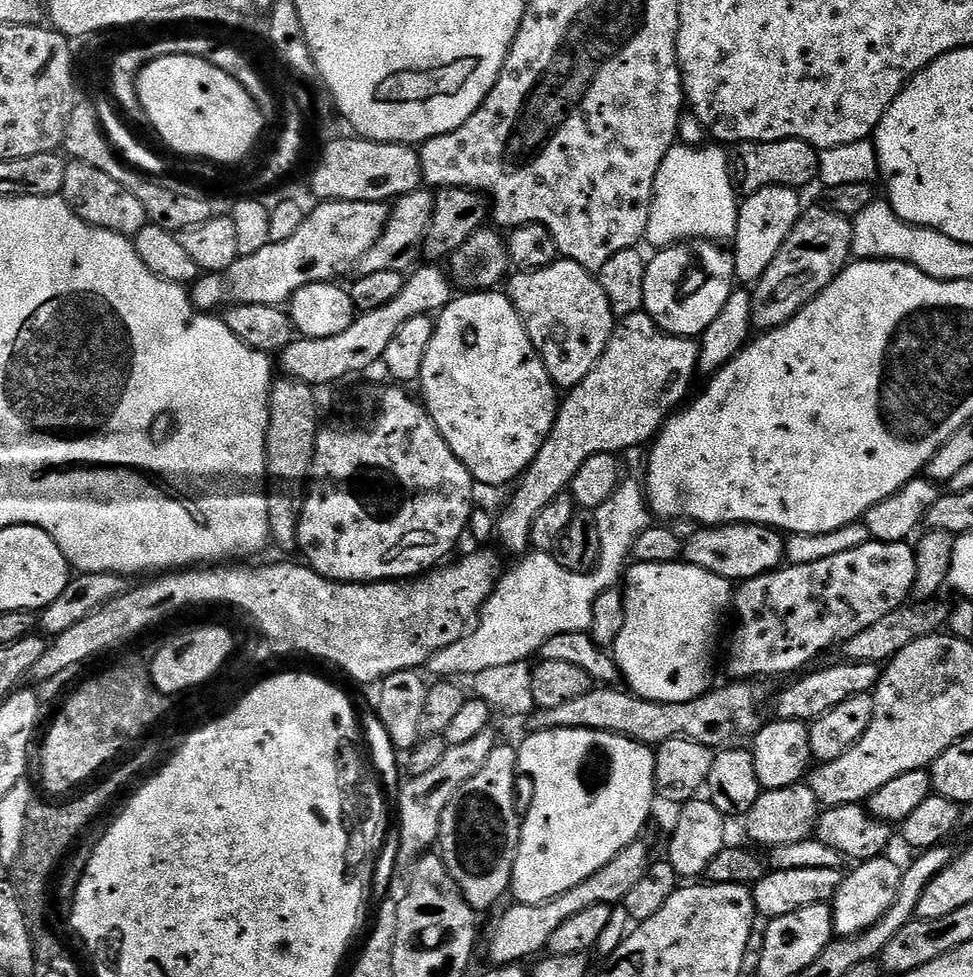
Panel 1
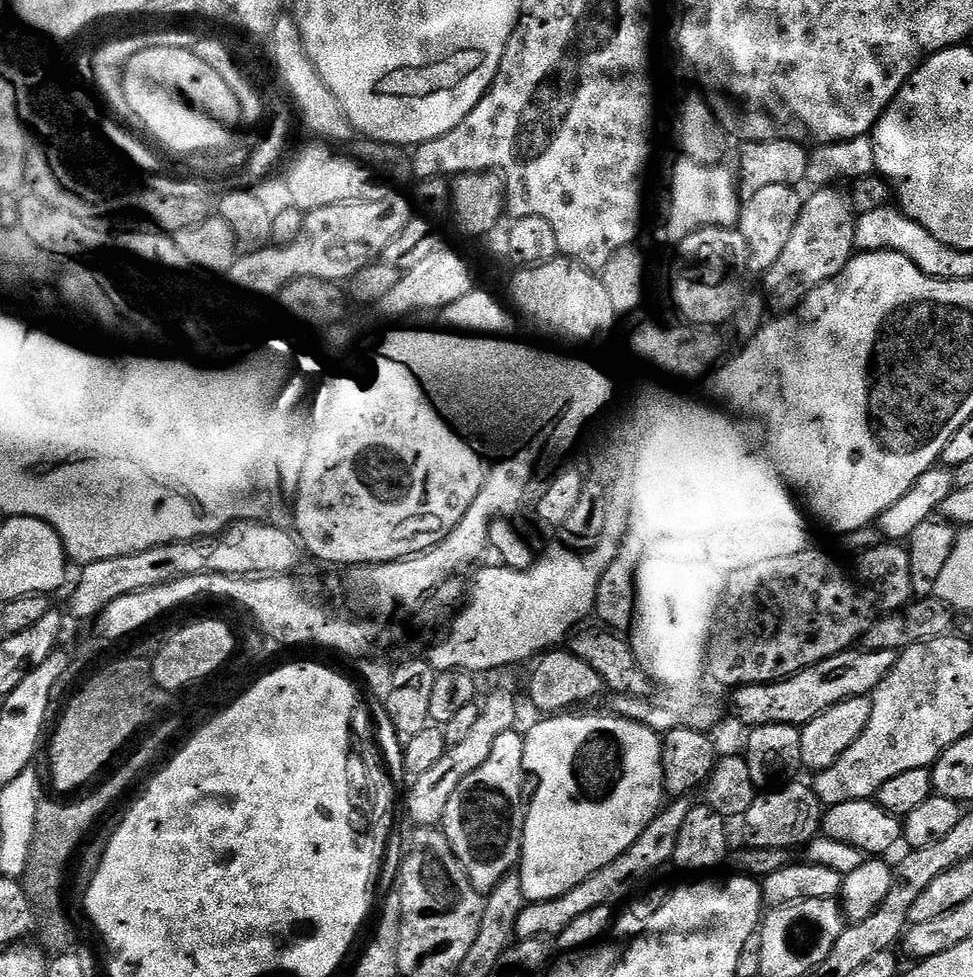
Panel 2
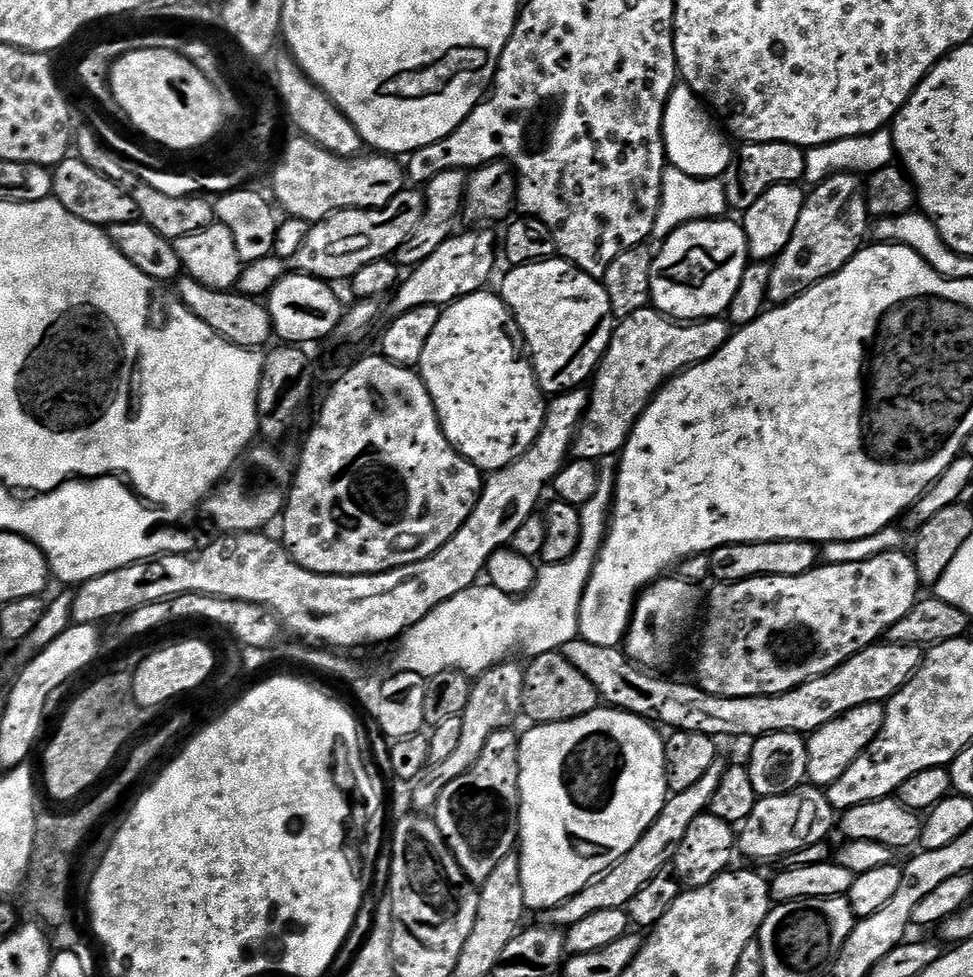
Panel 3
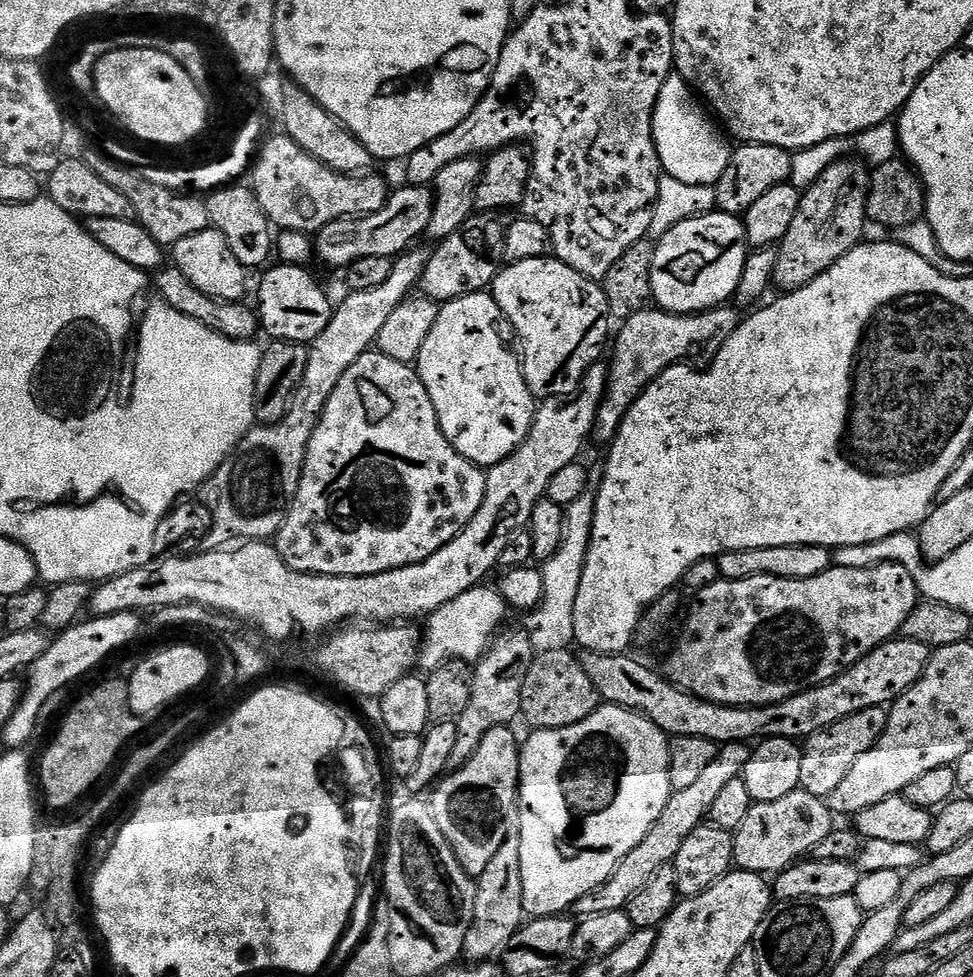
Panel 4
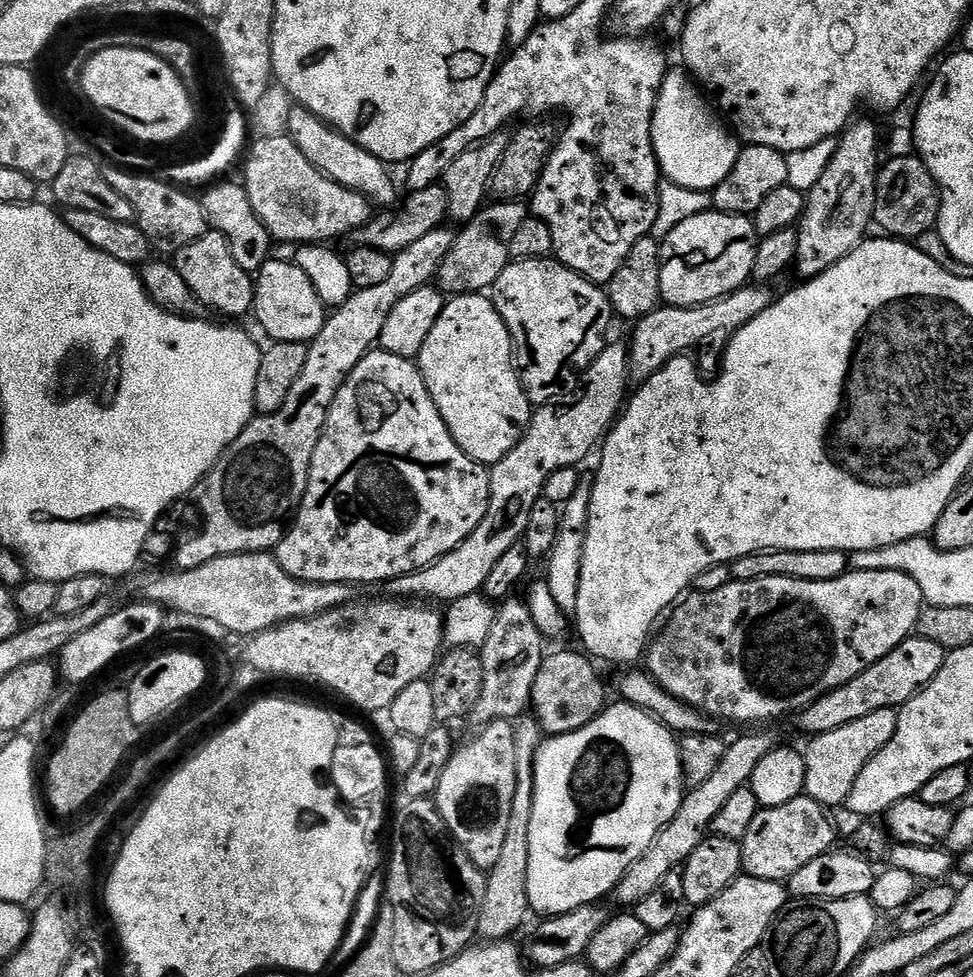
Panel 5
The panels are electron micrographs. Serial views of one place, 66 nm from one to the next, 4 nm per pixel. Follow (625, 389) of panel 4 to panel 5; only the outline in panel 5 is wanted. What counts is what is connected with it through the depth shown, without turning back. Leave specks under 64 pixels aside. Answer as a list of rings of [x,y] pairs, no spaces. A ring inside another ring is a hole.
[[[749,282],[729,296],[712,300],[709,304],[699,304],[693,308],[661,306],[635,321],[632,344],[627,345],[631,379],[636,382],[648,380],[673,356],[687,353],[687,348],[692,348],[703,340],[712,340],[723,332],[734,333],[746,326],[772,305],[774,293],[768,288],[770,287],[760,282]]]

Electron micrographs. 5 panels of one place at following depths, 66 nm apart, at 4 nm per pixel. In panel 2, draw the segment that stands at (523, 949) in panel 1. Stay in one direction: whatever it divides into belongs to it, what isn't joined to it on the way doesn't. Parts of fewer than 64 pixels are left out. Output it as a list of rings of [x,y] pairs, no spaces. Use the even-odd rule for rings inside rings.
[[[676,798],[663,805],[662,811],[654,817],[642,830],[642,834],[632,845],[614,862],[602,866],[590,878],[578,882],[574,890],[570,890],[565,896],[559,896],[553,900],[537,900],[535,902],[525,903],[523,910],[516,919],[515,935],[522,940],[533,938],[559,937],[570,922],[574,922],[581,914],[586,914],[589,910],[598,910],[598,906],[612,908],[629,899],[632,893],[645,883],[660,867],[671,861],[674,854],[674,846],[678,846],[678,834],[682,834],[682,822],[686,822],[686,814],[694,807],[693,801],[688,798]],[[672,803],[672,804],[668,804]],[[652,872],[652,873],[651,873]],[[545,932],[545,933],[544,933]]]

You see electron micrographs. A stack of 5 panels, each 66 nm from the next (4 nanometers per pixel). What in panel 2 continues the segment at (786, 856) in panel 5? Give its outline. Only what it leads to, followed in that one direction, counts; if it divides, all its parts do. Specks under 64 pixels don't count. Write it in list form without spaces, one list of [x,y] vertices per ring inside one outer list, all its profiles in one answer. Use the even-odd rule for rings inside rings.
[[[801,782],[785,784],[775,790],[764,790],[757,795],[754,806],[742,817],[744,836],[749,848],[803,849],[815,840],[822,828],[825,809],[816,797],[815,787]]]

